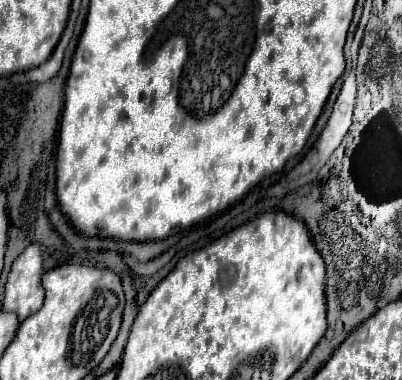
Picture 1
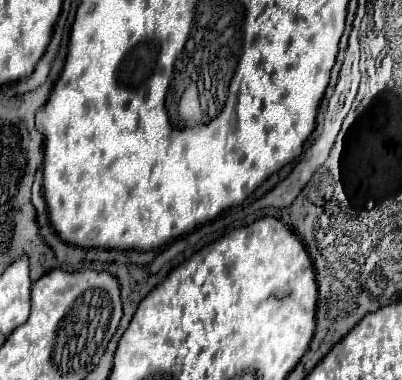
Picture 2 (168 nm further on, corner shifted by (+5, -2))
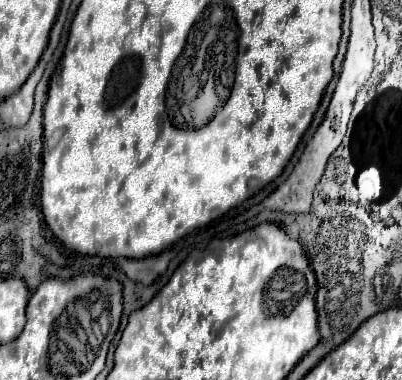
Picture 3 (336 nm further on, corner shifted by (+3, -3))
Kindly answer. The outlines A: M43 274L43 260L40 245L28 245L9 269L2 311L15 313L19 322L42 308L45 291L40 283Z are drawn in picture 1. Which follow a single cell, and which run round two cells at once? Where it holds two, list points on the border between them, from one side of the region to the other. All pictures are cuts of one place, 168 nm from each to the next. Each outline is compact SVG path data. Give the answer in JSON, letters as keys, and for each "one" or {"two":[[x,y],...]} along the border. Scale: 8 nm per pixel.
{"A":"one"}

